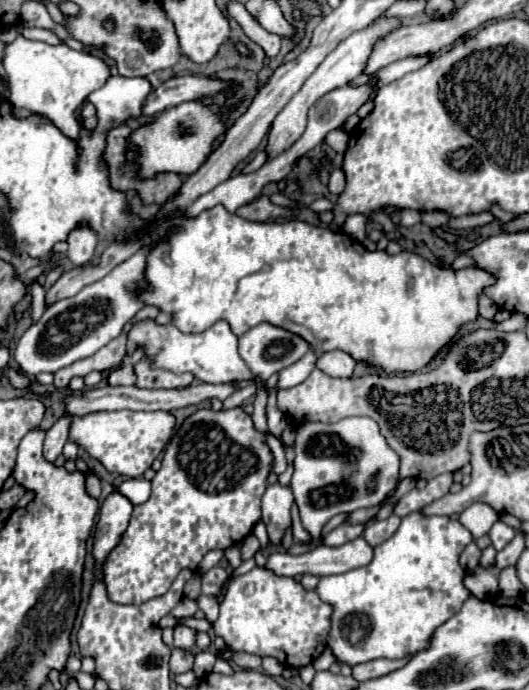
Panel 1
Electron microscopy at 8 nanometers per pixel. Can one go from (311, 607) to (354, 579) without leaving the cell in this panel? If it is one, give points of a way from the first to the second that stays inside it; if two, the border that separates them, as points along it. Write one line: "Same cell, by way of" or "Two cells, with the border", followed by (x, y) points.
Two cells, with the border (315, 589), (318, 599), (321, 599), (325, 604), (329, 604), (332, 608), (326, 646)

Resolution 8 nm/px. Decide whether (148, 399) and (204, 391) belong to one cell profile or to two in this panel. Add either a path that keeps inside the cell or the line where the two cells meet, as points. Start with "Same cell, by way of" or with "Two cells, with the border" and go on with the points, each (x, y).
Same cell, by way of (176, 399)

